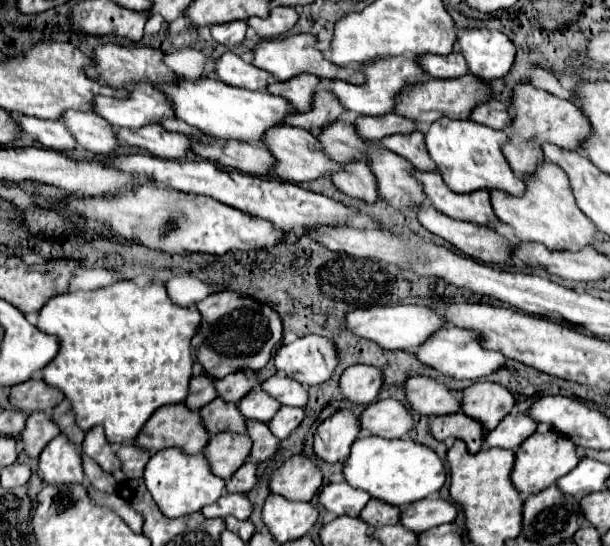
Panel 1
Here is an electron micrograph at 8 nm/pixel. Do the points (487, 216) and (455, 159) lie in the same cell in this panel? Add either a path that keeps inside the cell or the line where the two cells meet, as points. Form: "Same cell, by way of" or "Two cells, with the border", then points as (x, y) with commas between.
Two cells, with the border (438, 171), (453, 192), (468, 194), (477, 190), (487, 189), (490, 191)

